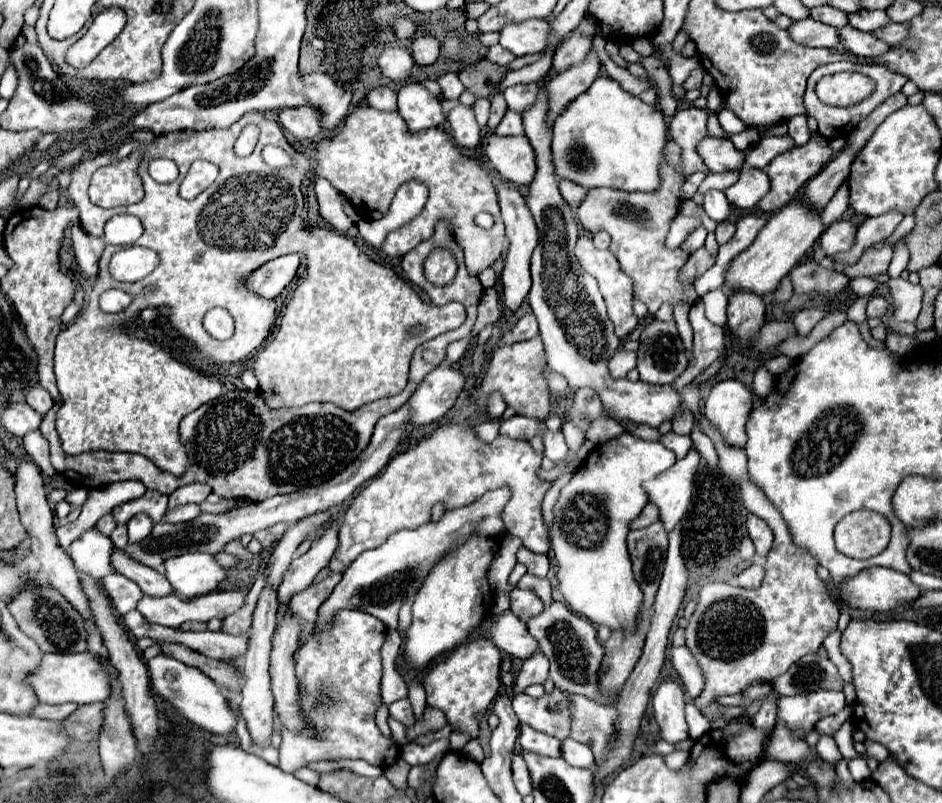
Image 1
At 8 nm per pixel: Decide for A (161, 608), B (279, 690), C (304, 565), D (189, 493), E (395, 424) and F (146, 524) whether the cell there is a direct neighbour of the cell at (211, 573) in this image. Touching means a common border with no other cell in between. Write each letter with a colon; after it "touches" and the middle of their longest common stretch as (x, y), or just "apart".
A: touches (193, 596)
B: apart
C: apart
D: apart
E: touches (184, 553)
F: apart

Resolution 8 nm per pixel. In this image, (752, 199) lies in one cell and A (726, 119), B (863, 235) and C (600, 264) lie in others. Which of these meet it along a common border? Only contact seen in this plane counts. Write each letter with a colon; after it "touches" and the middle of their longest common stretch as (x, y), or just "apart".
A: apart
B: apart
C: apart

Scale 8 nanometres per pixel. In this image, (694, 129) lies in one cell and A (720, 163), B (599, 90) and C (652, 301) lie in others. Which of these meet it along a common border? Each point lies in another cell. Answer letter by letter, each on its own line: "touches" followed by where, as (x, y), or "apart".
A: touches (700, 157)
B: touches (667, 128)
C: touches (679, 155)

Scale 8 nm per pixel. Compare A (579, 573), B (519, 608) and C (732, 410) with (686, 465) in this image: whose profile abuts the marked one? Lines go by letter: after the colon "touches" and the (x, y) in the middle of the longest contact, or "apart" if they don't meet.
A: touches (653, 478)
B: apart
C: apart

